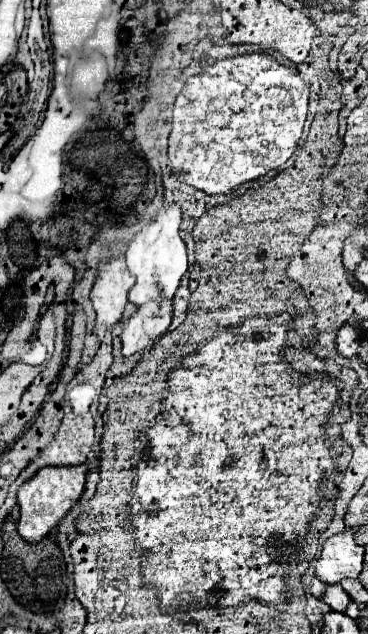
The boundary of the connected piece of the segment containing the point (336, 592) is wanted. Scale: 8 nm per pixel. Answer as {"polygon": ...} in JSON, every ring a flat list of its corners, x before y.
{"polygon":[[330,585,330,587,326,587,326,591,322,595,322,601,328,603,330,609,334,609,338,613,346,613,346,607,352,599,340,585]]}

